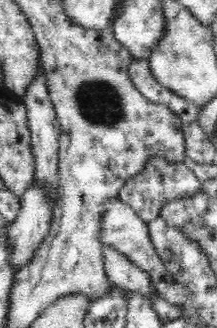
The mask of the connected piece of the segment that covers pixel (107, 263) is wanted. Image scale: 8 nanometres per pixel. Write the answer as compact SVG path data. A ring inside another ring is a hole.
M104 246L102 251L105 272L113 286L125 291L137 291L151 300L158 295L151 277L137 268L124 254L111 246Z

